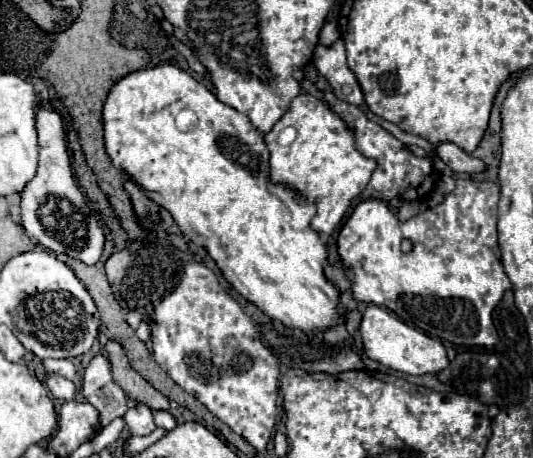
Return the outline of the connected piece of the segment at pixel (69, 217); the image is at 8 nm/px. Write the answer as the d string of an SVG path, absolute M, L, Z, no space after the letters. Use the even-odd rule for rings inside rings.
M38 110L36 116L36 130L38 130L38 144L40 144L40 162L36 176L26 184L22 190L22 228L26 230L28 238L38 242L40 246L66 254L70 258L78 258L84 264L96 264L102 256L104 248L104 230L94 216L94 212L86 206L86 198L78 184L74 182L70 156L64 142L64 128L62 120L52 110Z

